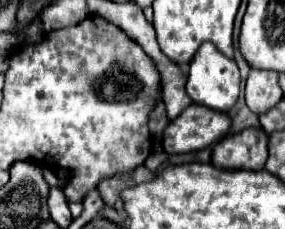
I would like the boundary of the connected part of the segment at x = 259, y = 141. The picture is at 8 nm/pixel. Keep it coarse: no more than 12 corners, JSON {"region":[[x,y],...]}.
{"region":[[245,128],[215,144],[211,164],[261,170],[267,134]]}

